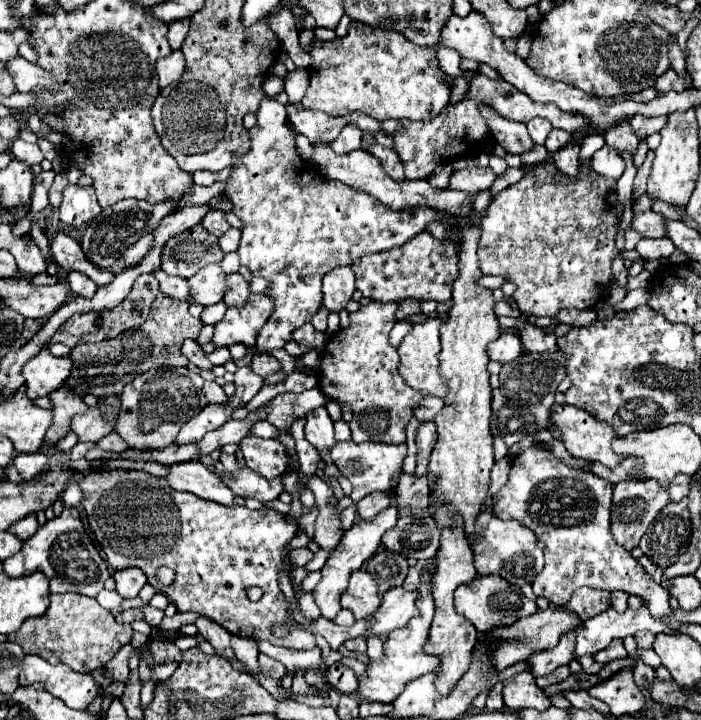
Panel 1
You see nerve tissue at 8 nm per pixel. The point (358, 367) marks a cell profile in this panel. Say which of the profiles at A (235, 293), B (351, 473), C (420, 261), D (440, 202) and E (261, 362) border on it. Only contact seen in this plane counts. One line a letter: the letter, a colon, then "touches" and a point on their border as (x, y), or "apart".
A: apart
B: touches (377, 441)
C: touches (385, 302)
D: apart
E: apart

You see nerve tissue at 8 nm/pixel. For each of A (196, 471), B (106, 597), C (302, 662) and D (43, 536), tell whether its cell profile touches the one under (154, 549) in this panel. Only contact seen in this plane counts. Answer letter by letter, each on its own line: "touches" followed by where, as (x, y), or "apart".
A: touches (195, 495)
B: apart
C: touches (285, 646)
D: touches (105, 559)

